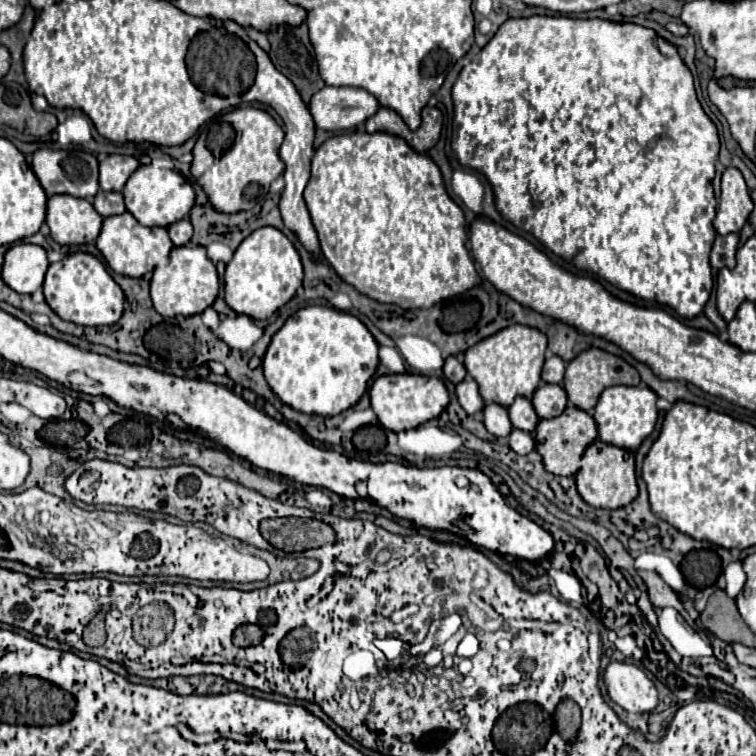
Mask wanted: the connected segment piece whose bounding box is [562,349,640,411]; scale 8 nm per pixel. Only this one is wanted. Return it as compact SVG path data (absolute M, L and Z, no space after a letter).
M586 349L566 365L562 387L566 389L568 401L572 405L576 405L582 411L590 411L598 403L602 389L610 385L638 385L638 383L640 383L638 371L630 363L626 363L622 357L616 357L602 349Z

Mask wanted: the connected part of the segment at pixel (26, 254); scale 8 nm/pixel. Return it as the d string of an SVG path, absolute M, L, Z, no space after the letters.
M16 243L4 255L2 279L18 293L34 293L42 287L48 265L46 251L40 245Z

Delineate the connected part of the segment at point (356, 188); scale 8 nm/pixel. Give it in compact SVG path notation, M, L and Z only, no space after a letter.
M352 131L352 133L334 135L330 139L326 139L314 153L312 177L308 181L308 187L304 189L304 201L308 205L314 229L318 233L320 249L322 249L322 255L324 255L326 263L336 271L336 275L342 281L346 281L348 285L352 285L360 293L368 295L370 299L376 299L380 303L394 303L394 305L398 305L402 309L426 309L426 307L432 307L438 301L444 301L448 297L464 293L472 285L480 283L480 275L476 273L474 261L470 259L468 249L466 249L466 221L464 221L464 213L448 197L446 187L444 187L444 179L442 179L442 173L440 173L438 165L428 155L412 151L412 147L408 147L408 143L404 143L404 139L400 139L396 135Z

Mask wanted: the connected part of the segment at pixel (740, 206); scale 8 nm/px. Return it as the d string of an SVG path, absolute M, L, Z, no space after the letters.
M728 167L722 175L722 193L718 201L714 229L720 235L738 233L744 227L752 209L754 203L750 199L742 173L736 167Z

